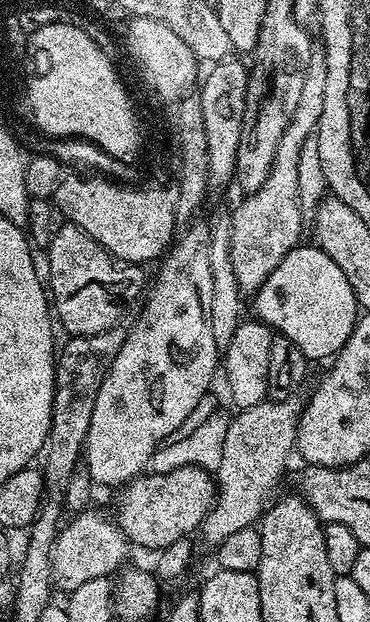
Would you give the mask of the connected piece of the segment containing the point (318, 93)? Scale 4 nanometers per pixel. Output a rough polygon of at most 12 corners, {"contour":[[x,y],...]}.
{"contour":[[313,50],[266,181],[231,212],[230,262],[254,293],[301,242],[298,153],[326,101]]}

